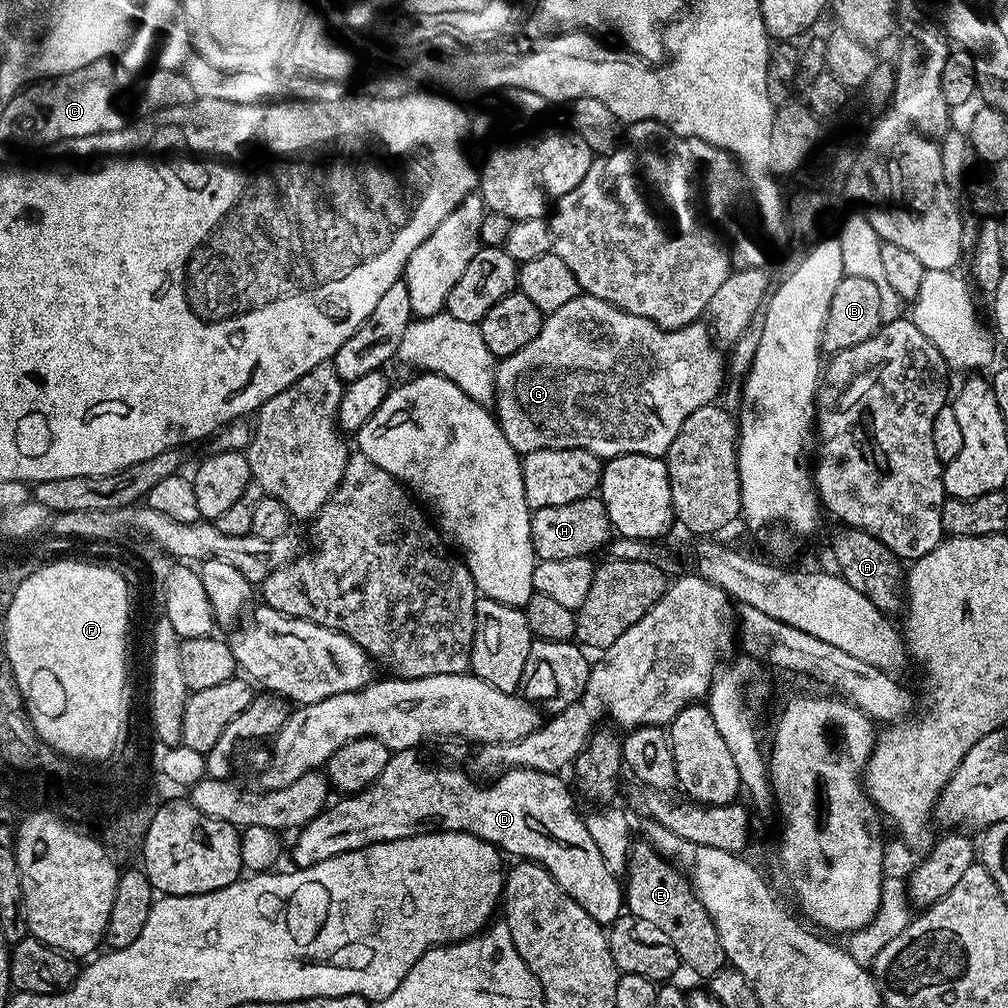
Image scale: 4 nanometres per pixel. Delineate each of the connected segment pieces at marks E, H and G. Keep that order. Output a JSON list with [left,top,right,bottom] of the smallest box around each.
[[626,843,726,978],[530,495,613,560],[494,296,724,458]]

